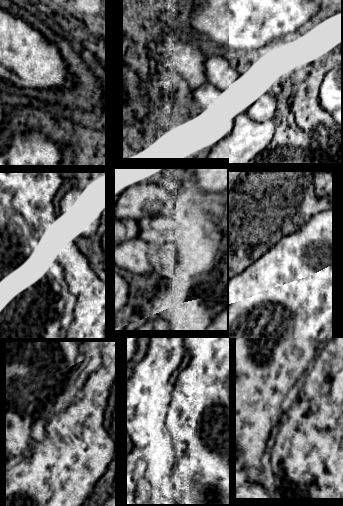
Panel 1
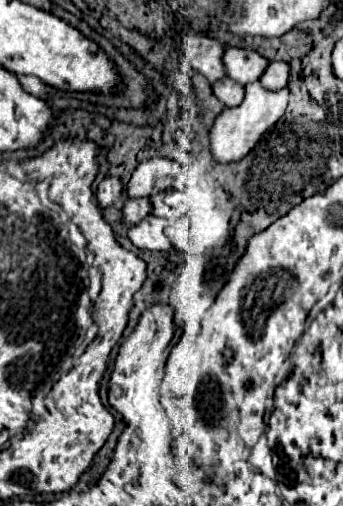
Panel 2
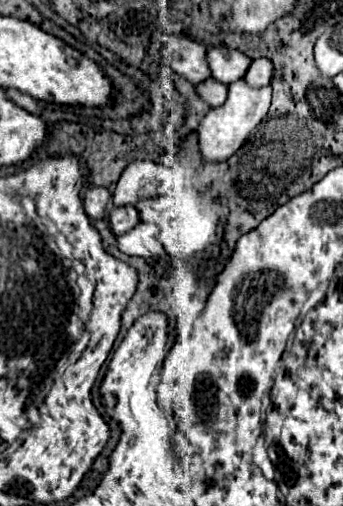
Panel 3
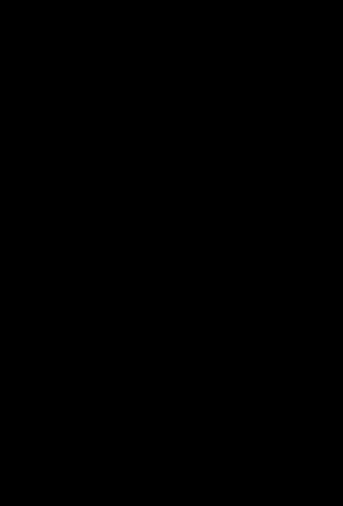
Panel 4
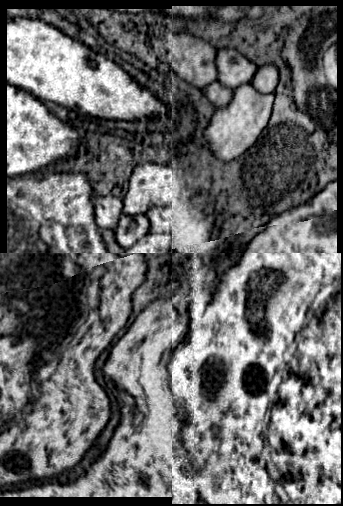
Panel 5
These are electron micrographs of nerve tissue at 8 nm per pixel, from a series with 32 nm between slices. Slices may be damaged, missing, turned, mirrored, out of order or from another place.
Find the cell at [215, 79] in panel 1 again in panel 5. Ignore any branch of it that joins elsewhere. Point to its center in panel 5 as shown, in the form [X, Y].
[234, 69]

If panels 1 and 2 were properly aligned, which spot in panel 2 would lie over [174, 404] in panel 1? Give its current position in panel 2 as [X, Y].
[168, 381]

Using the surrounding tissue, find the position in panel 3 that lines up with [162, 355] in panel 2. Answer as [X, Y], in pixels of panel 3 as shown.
[157, 360]

